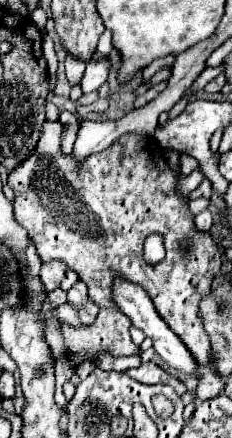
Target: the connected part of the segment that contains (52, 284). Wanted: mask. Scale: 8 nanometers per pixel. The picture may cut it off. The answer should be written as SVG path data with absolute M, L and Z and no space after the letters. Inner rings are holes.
M54 260L54 262L46 262L42 264L42 270L40 270L40 280L44 282L46 286L46 292L54 290L60 286L62 278L64 278L64 272L66 272L66 264L60 262L60 260Z

